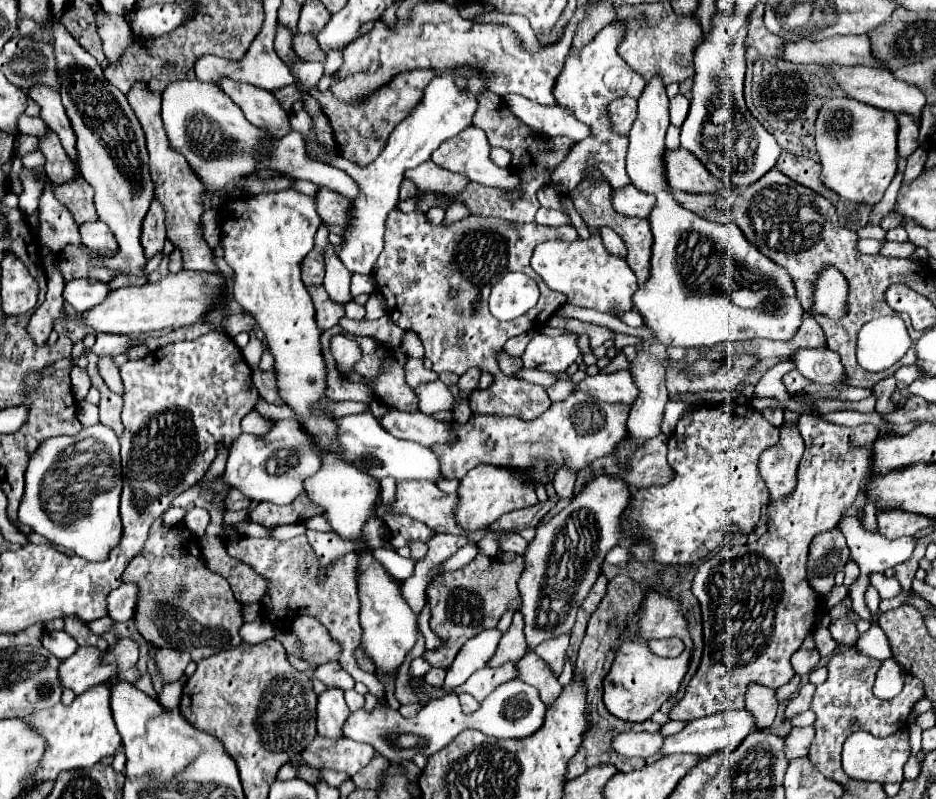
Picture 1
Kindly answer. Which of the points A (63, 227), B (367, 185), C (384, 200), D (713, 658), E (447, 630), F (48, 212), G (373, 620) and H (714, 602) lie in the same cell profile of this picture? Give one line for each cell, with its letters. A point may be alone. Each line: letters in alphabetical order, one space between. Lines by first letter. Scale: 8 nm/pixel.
A F
B C
D H
E
G

